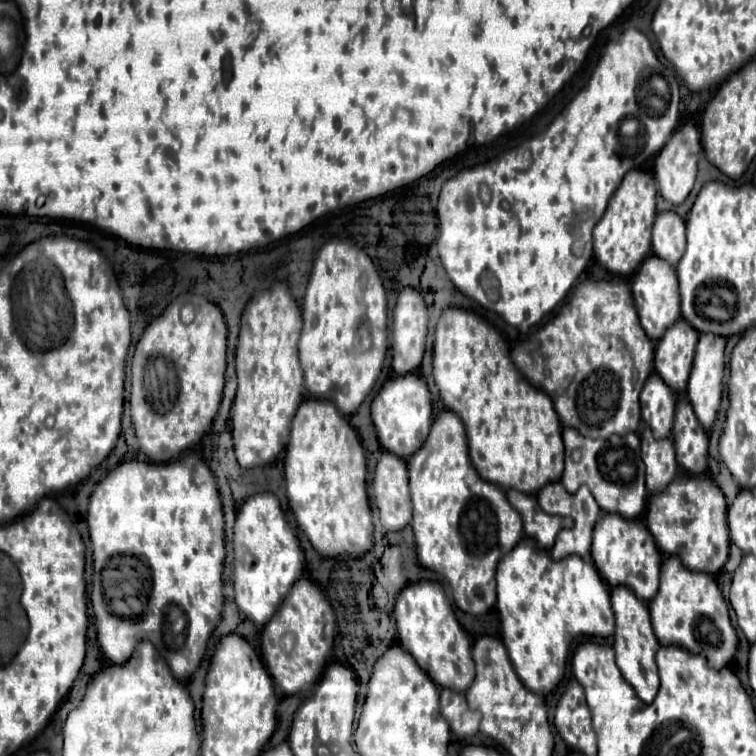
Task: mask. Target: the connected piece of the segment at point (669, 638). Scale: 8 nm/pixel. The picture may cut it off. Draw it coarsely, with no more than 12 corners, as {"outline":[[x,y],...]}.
{"outline":[[668,555],[648,603],[662,645],[730,665],[738,637],[710,573]]}

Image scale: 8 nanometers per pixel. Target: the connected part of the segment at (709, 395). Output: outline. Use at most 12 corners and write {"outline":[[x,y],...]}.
{"outline":[[700,333],[688,399],[704,429],[720,409],[726,339]]}

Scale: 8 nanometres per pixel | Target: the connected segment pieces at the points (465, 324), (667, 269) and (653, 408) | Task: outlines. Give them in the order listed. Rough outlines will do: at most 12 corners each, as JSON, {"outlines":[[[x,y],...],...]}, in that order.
{"outlines":[[[446,307],[432,367],[482,479],[564,469],[552,399],[474,311]],[[658,255],[640,263],[632,293],[650,339],[680,319],[676,269]],[[656,371],[644,385],[642,419],[670,437],[676,395]]]}

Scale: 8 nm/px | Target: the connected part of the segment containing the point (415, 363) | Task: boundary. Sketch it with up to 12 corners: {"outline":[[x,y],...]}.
{"outline":[[404,287],[392,313],[392,369],[420,367],[428,333],[422,293]]}

